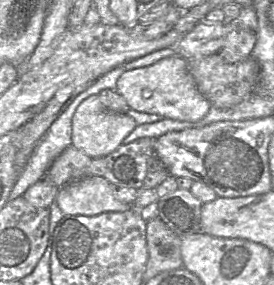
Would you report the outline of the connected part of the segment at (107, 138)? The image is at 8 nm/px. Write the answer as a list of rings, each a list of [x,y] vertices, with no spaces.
[[[91,95],[80,103],[73,115],[71,145],[91,158],[103,157],[121,146],[136,125],[132,117],[107,110],[98,95]]]

